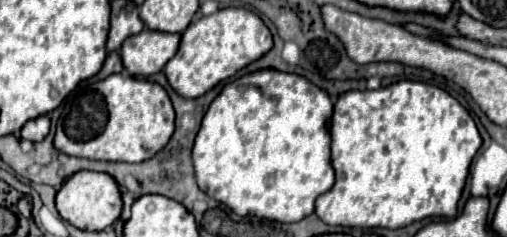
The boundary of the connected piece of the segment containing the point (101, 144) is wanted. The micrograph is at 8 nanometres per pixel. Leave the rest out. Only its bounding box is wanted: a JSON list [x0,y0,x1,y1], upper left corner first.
[54,73,174,163]

